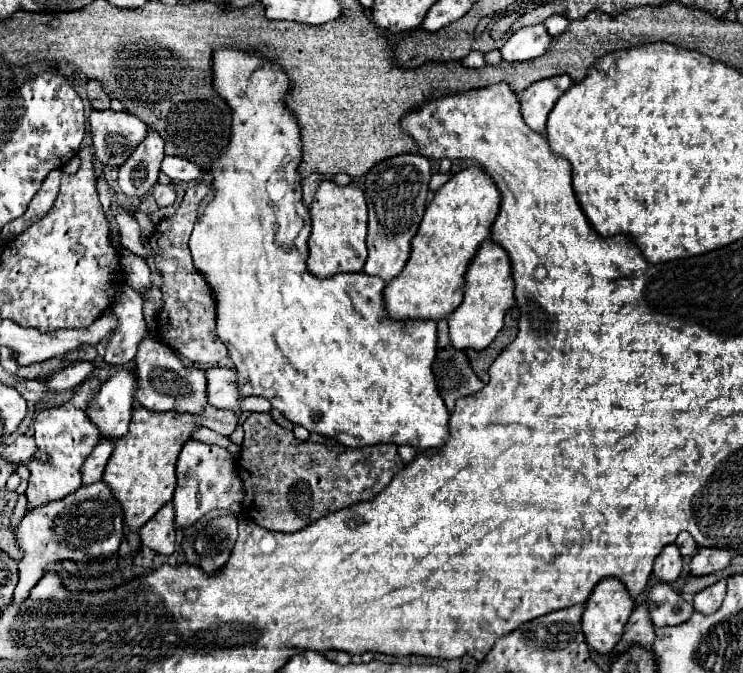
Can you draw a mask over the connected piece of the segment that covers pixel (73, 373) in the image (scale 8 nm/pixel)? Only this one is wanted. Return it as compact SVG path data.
M76 363L72 367L66 367L58 373L54 373L48 379L48 385L54 393L60 393L64 389L72 389L72 387L80 385L96 367L98 367L98 363Z

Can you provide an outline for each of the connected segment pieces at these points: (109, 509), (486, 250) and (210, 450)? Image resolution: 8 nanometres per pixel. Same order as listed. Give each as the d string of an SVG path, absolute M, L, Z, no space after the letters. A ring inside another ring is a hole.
M98 481L88 487L80 487L72 495L56 503L48 503L48 507L28 511L16 531L16 543L22 551L22 561L18 563L20 583L16 585L14 591L16 603L28 599L30 589L40 579L40 571L48 563L66 561L66 559L76 563L88 563L118 553L120 543L124 539L124 527L126 525L124 525L122 507L108 489L108 485L104 485L104 481Z
M486 239L468 267L464 301L448 317L452 345L456 349L488 347L498 335L498 331L504 327L504 315L512 305L514 305L514 279L512 279L512 265L508 253L492 239Z
M200 441L186 443L178 457L176 477L178 477L178 489L174 491L174 499L172 499L176 529L192 527L202 515L214 509L227 509L240 513L242 499L244 499L242 479L238 477L236 465L226 449Z

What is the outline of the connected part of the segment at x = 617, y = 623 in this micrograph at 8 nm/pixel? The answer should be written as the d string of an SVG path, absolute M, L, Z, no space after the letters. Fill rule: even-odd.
M616 577L602 579L596 585L596 591L592 591L582 615L582 631L588 645L596 653L610 653L612 647L616 647L616 643L620 641L620 635L624 633L624 625L628 623L628 617L632 611L634 611L634 599L628 595L628 589L624 587L624 583L620 583L620 579Z

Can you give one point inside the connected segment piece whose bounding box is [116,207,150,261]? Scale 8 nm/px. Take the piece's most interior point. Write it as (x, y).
(129, 229)

